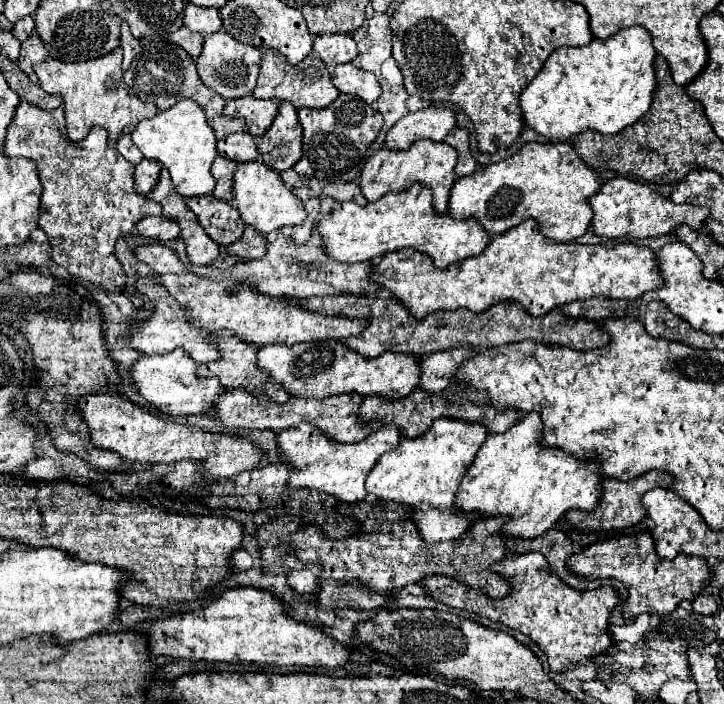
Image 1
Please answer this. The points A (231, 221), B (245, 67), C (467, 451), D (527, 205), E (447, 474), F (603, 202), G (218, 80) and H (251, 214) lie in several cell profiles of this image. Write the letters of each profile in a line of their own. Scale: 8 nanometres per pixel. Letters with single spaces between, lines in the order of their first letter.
A
B G
C E
D
F
H

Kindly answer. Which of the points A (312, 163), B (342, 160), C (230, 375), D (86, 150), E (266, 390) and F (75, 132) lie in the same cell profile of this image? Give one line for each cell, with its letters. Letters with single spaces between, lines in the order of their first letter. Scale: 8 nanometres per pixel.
A B
C E
D
F

